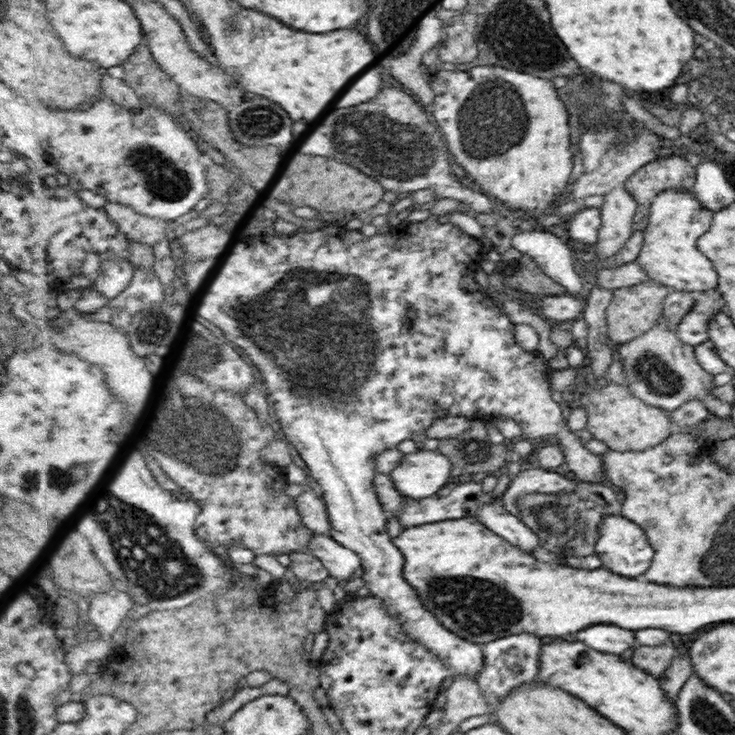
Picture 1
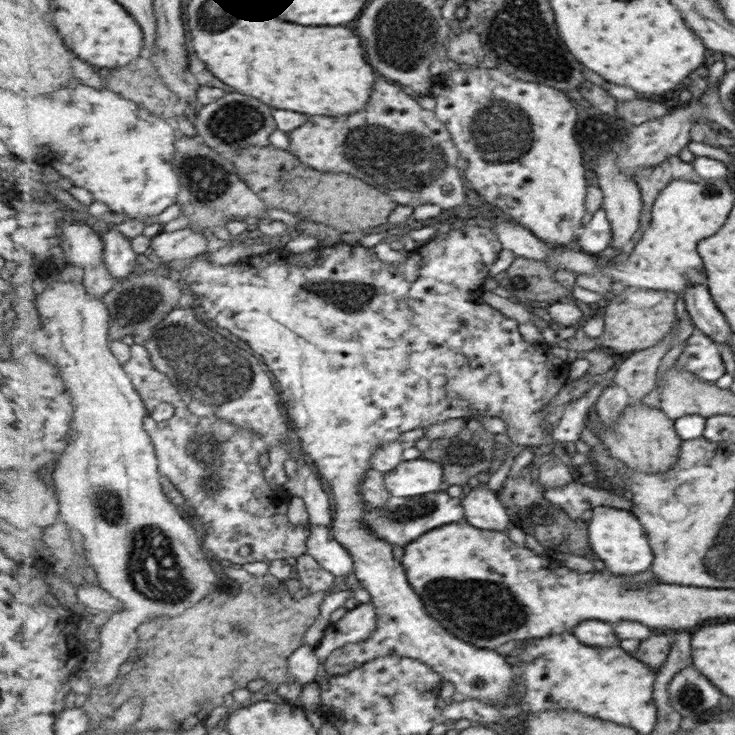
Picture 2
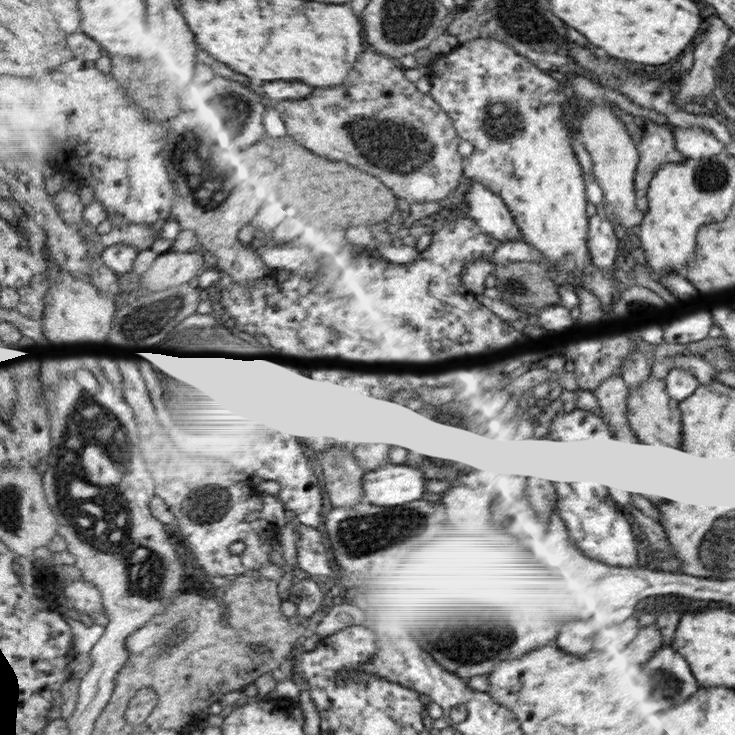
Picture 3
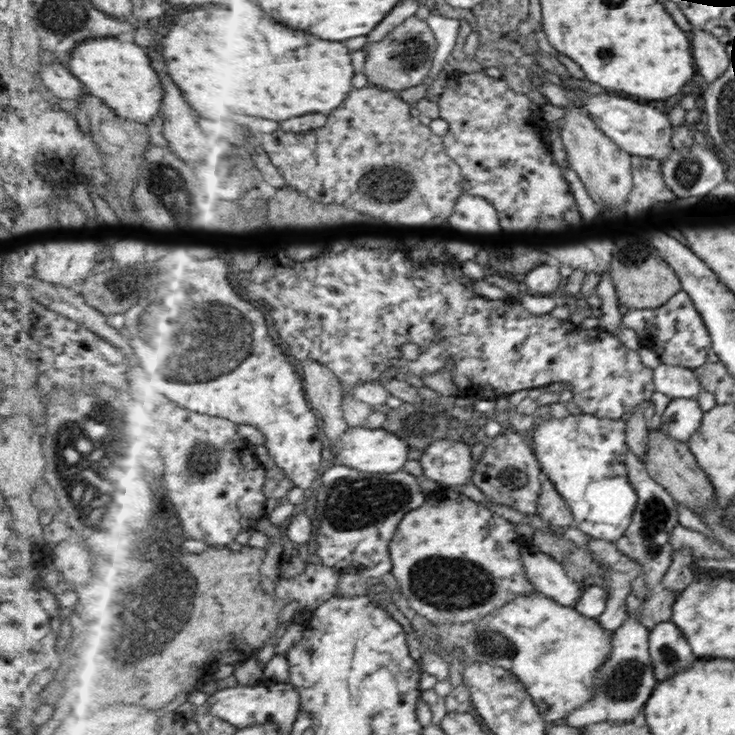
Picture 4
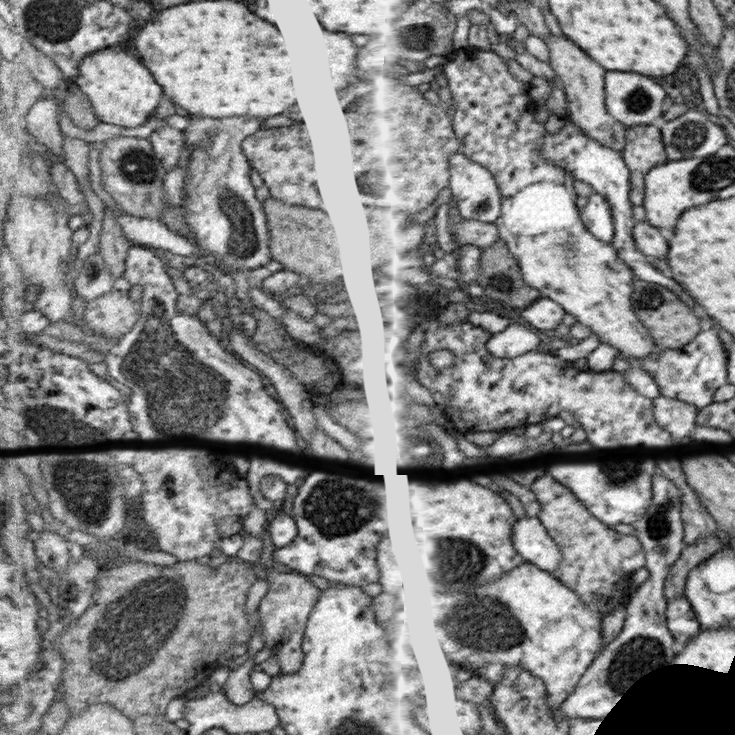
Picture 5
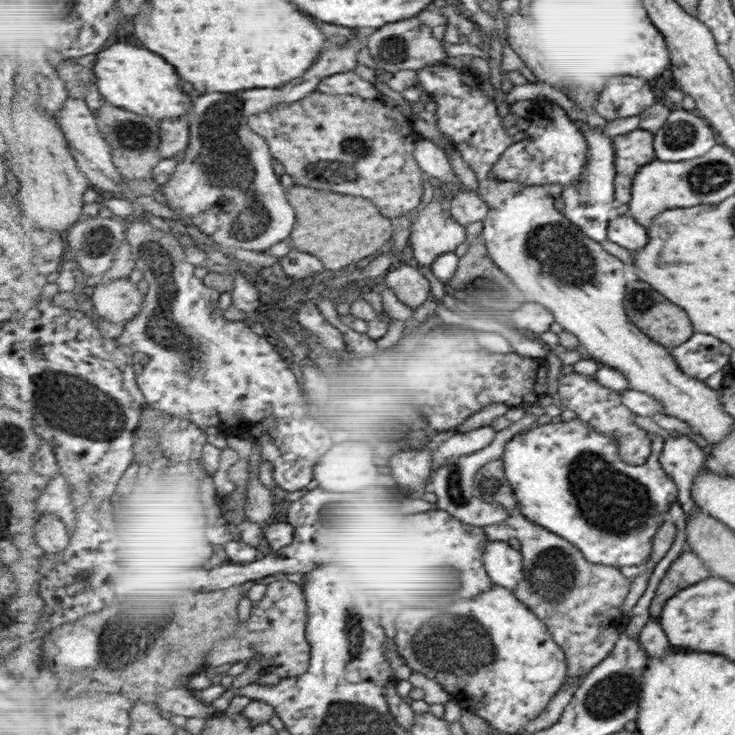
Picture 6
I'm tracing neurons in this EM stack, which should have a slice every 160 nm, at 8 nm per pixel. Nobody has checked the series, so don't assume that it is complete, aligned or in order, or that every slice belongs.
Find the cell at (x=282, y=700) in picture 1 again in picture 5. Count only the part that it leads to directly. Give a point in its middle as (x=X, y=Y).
(x=216, y=710)

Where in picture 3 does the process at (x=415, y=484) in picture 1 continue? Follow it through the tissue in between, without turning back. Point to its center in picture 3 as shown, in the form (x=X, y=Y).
(x=387, y=485)

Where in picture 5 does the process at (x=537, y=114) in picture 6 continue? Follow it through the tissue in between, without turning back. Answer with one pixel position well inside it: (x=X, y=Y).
(x=605, y=169)

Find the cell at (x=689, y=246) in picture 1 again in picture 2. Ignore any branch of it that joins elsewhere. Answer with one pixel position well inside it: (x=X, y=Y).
(x=665, y=260)

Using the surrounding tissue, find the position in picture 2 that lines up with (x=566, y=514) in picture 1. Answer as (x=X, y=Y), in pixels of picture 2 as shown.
(x=571, y=518)

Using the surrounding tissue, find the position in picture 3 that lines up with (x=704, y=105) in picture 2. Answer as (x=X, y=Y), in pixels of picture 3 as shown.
(x=705, y=81)

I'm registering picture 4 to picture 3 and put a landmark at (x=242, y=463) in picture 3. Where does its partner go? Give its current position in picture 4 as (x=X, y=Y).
(x=244, y=417)

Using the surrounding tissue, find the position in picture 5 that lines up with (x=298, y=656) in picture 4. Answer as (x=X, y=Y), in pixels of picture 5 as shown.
(x=290, y=669)

